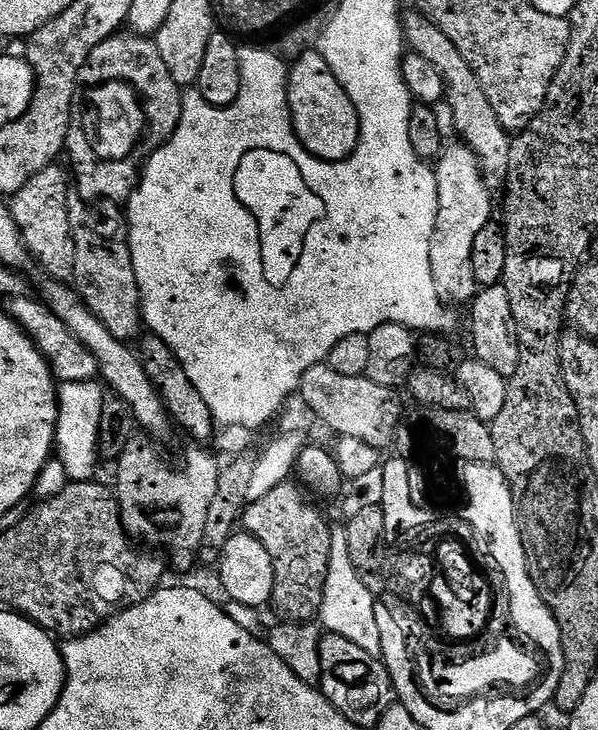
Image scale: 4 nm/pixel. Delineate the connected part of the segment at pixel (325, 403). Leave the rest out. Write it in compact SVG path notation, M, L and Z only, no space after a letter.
M327 363L316 364L310 370L306 370L306 374L302 378L298 389L298 396L304 399L304 404L329 428L332 432L337 432L340 436L345 436L348 442L357 440L358 442L366 442L366 446L374 446L375 448L387 449L387 444L393 443L394 437L397 435L396 427L400 424L400 404L395 400L393 389L386 386L378 386L378 382L369 380L367 375L363 376L347 376L346 374L338 374L333 368L328 367Z

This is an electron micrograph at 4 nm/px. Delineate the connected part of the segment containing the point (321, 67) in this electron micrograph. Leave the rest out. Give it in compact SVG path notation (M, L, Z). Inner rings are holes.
M320 51L307 52L291 61L288 69L288 108L292 112L292 129L311 156L320 160L344 160L358 146L359 114Z

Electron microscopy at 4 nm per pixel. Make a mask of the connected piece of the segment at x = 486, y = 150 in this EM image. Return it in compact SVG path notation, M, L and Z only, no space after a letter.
M415 10L405 11L402 16L402 27L407 47L422 54L422 58L426 58L426 62L432 63L438 74L442 74L444 100L452 111L453 126L460 131L459 139L474 150L487 179L493 185L503 185L508 178L512 140L502 122L498 122L498 114L494 114L494 106L490 106L490 98L486 98L486 90L482 90L474 70L468 65L466 58L458 54L458 46L454 46L454 42L450 42L450 38L446 38L446 34L442 34L442 30L438 30L435 22L424 13Z

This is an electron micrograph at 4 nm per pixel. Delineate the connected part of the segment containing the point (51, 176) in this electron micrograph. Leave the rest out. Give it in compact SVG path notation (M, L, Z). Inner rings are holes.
M59 163L46 166L46 170L38 170L22 190L11 197L12 217L24 239L24 245L30 249L31 255L40 259L40 264L49 272L56 282L71 281L74 274L74 238L70 230L70 176L60 169Z

